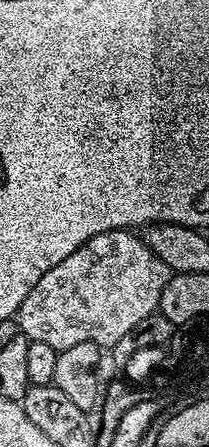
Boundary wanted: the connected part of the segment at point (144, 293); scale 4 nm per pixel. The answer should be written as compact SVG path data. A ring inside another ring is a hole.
M128 229L98 233L61 260L61 263L45 272L45 275L37 280L32 291L25 296L16 314L20 333L26 335L28 341L47 343L58 352L81 343L97 343L100 349L109 350L114 348L138 321L153 314L158 309L161 292L168 283L171 271L165 262L148 248L144 239L138 239L133 234L136 233Z

